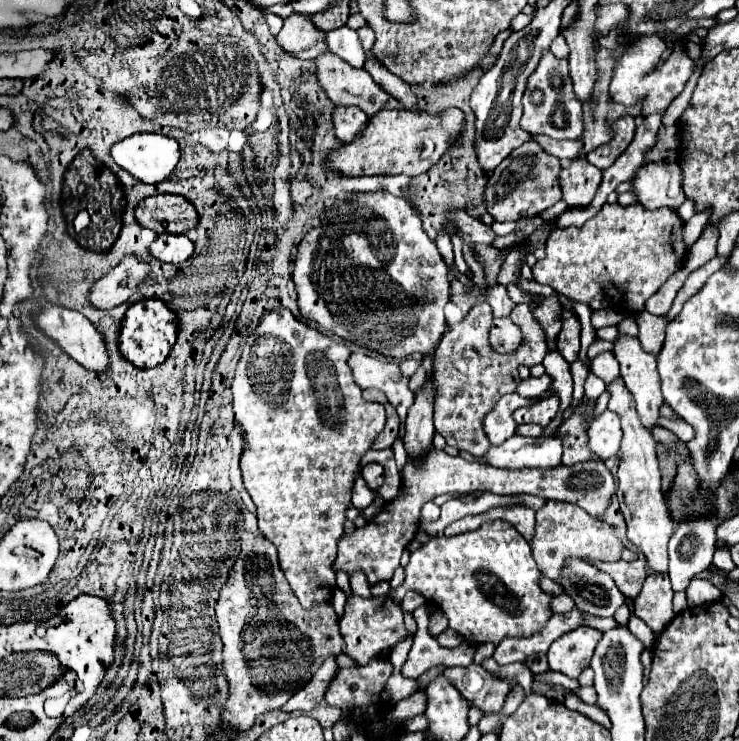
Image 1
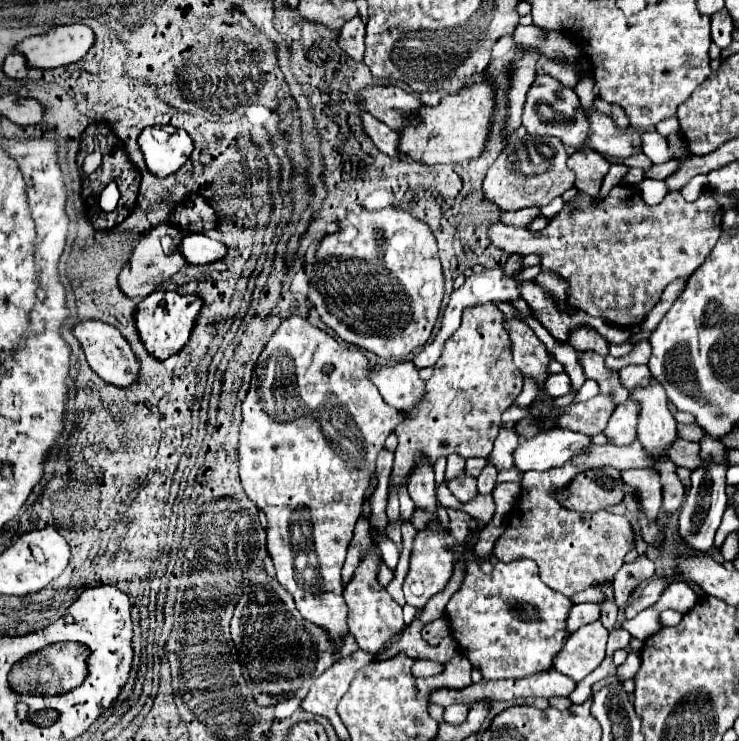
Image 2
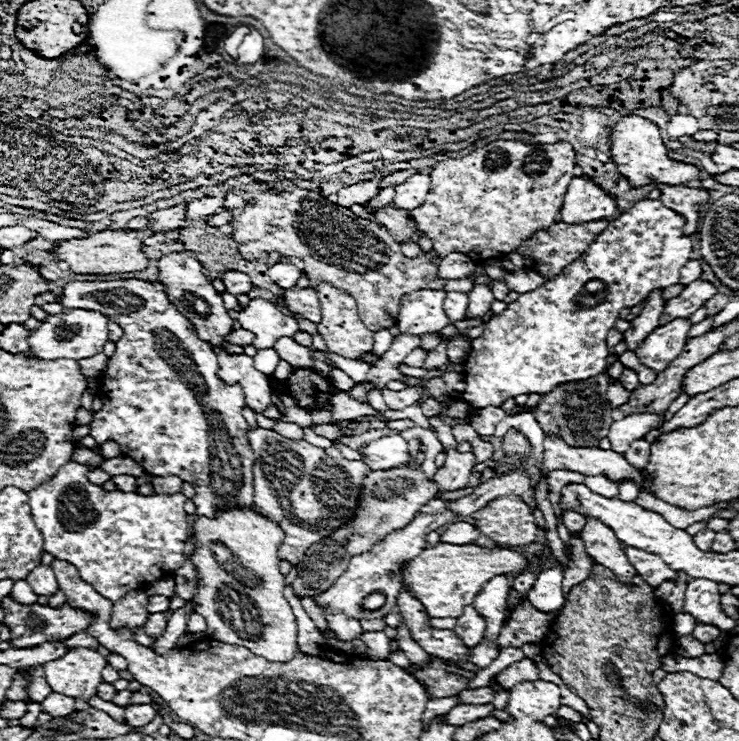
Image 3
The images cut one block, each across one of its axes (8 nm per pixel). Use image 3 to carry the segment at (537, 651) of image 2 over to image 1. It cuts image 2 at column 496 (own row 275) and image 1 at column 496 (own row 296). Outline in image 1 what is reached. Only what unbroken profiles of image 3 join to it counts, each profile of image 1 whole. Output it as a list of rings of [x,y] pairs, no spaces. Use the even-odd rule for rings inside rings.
[[[488,520],[478,530],[470,530],[458,536],[440,536],[426,542],[420,550],[410,554],[410,562],[404,568],[406,580],[402,586],[390,594],[390,598],[400,604],[406,590],[414,590],[424,598],[432,600],[450,620],[450,628],[462,634],[464,640],[472,644],[494,642],[498,644],[504,636],[530,636],[550,620],[550,600],[552,596],[544,594],[538,586],[540,570],[532,558],[532,548],[524,536],[506,520]]]

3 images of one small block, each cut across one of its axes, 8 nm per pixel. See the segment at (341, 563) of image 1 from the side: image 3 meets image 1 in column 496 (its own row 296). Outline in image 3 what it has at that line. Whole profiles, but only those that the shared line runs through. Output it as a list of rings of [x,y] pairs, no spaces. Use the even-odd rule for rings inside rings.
[[[480,284],[480,286],[474,286],[470,292],[468,292],[468,310],[466,310],[466,316],[468,318],[476,318],[476,316],[484,316],[486,310],[490,308],[490,304],[494,302],[494,294],[492,294],[492,286],[488,284]]]

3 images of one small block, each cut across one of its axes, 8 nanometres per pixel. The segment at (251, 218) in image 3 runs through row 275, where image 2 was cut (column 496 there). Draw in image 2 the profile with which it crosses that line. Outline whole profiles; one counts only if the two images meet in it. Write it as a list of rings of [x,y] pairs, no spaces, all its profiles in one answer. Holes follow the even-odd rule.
[[[496,304],[466,308],[466,312],[462,312],[460,328],[448,338],[442,358],[434,366],[434,376],[426,382],[426,398],[414,410],[406,410],[408,418],[394,430],[398,434],[398,448],[394,452],[390,488],[398,490],[400,486],[406,486],[410,472],[414,472],[414,462],[420,458],[426,458],[430,464],[434,464],[440,456],[450,454],[460,454],[464,458],[486,458],[502,426],[500,416],[518,398],[522,384],[524,376],[518,372],[510,356],[510,332],[506,332],[506,316]]]

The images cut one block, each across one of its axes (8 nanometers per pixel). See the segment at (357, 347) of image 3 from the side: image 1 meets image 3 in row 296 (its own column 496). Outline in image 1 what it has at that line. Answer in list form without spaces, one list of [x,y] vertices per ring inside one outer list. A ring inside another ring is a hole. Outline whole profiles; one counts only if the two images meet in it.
[[[494,318],[488,340],[490,340],[490,348],[494,348],[494,352],[508,354],[520,346],[522,332],[510,318]]]

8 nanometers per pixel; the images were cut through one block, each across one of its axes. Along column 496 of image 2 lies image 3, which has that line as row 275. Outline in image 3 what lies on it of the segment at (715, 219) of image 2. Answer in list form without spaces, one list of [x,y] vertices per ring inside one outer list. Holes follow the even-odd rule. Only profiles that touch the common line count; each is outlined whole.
[[[228,270],[228,272],[224,272],[224,274],[222,274],[222,282],[224,282],[224,288],[226,288],[230,294],[234,294],[234,296],[238,296],[238,294],[248,294],[248,292],[252,290],[250,278],[248,278],[246,274],[238,272],[238,270]]]

